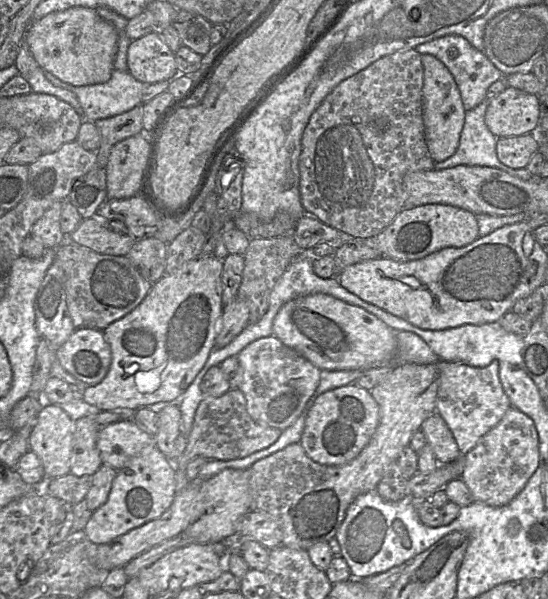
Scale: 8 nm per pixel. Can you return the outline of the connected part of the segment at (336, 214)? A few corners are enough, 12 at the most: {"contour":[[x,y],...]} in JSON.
{"contour":[[421,54],[341,81],[301,137],[305,215],[372,238],[435,164]]}

